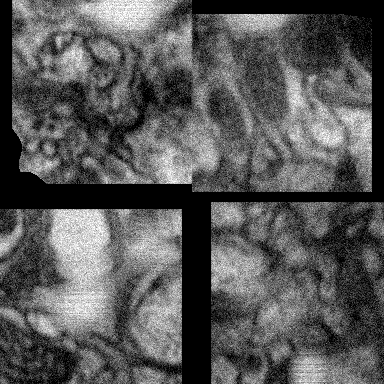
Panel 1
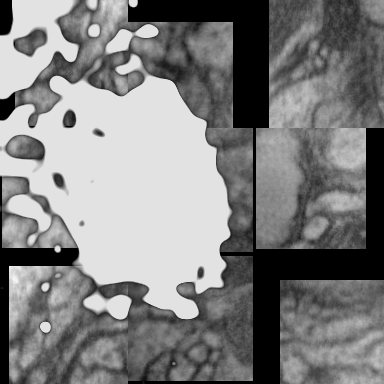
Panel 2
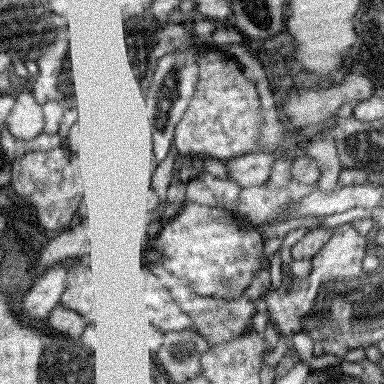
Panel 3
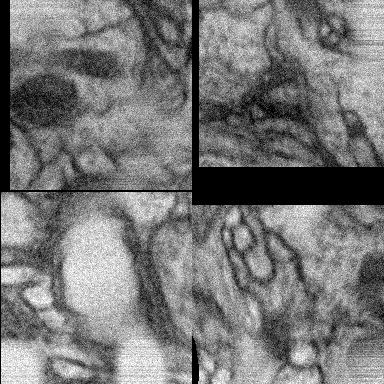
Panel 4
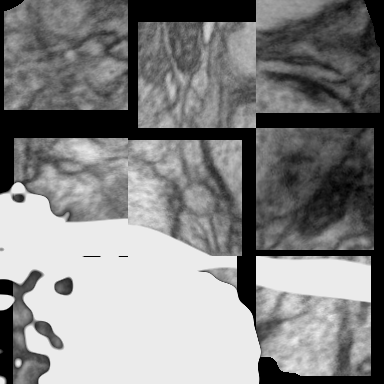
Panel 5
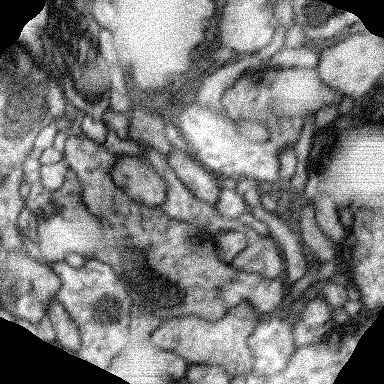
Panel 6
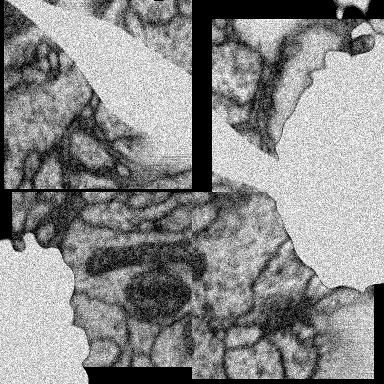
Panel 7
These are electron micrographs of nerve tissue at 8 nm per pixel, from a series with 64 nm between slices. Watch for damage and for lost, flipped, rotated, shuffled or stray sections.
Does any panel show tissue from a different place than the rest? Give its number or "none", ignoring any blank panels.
none

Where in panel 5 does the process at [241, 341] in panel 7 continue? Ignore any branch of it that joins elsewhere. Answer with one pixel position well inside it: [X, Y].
[83, 150]

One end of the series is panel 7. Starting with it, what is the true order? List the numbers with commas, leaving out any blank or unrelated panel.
7, 4, 2, 6, 5, 1, 3

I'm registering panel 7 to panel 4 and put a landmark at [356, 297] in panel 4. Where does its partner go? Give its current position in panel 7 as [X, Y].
[200, 293]

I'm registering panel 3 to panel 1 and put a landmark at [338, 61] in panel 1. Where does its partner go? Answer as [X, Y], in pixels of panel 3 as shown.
[1, 45]

